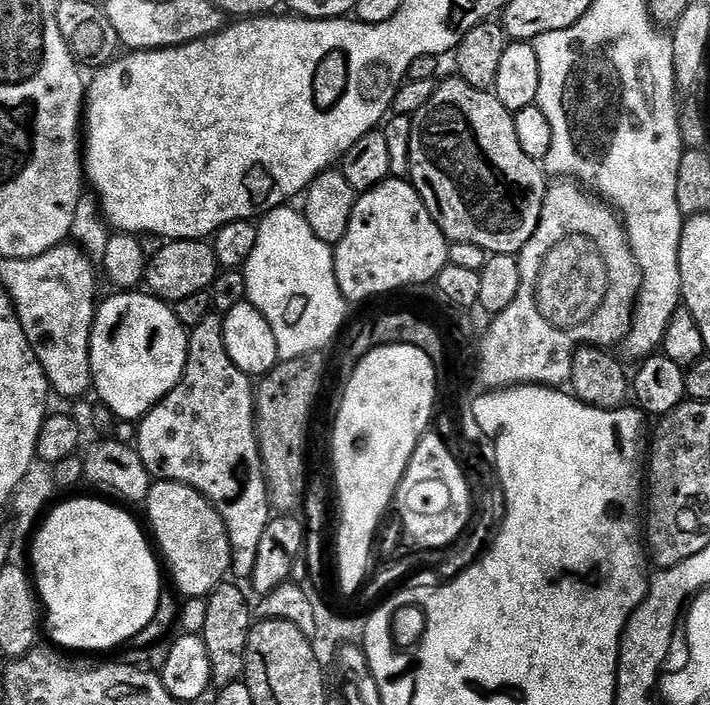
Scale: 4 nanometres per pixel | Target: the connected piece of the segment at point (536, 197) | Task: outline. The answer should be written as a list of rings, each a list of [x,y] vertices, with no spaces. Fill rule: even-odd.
[[[440,80],[436,93],[422,110],[411,117],[412,137],[408,140],[410,183],[422,198],[426,210],[449,241],[473,243],[488,254],[516,256],[538,230],[542,218],[544,195],[549,181],[544,181],[545,169],[531,160],[518,142],[516,117],[497,98],[495,91],[471,88],[465,80]]]

